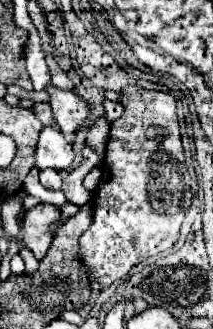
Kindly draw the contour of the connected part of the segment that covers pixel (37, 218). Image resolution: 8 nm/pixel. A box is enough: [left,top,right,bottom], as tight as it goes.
[22,204,60,260]

